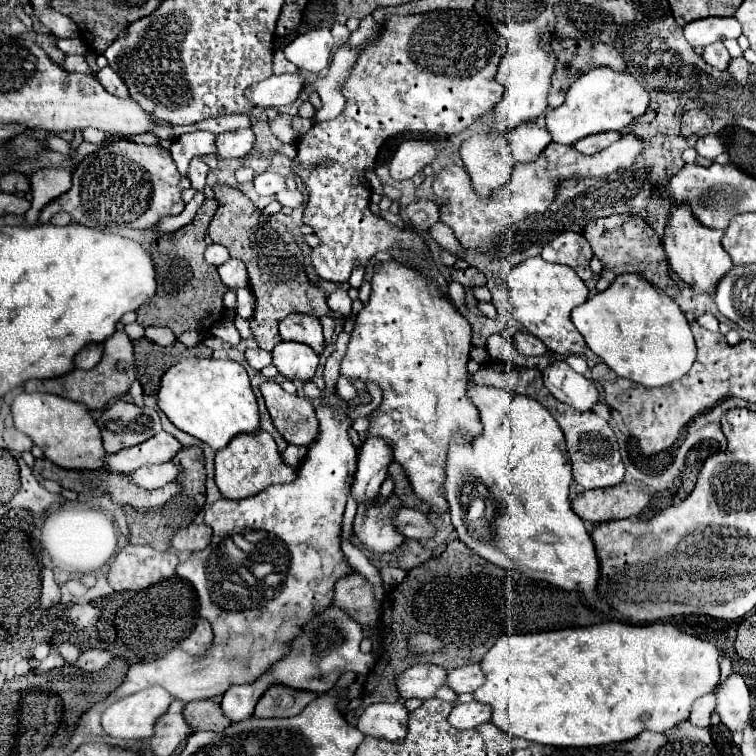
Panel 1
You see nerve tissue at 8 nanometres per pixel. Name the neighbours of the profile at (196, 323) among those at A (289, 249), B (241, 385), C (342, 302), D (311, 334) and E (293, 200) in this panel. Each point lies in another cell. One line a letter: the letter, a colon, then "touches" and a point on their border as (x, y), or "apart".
A: touches (213, 215)
B: apart
C: apart
D: apart
E: apart

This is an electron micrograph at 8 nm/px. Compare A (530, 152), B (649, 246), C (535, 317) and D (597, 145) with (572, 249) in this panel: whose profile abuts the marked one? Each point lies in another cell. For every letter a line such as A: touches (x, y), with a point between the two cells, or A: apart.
A: apart
B: touches (588, 243)
C: touches (564, 264)
D: apart

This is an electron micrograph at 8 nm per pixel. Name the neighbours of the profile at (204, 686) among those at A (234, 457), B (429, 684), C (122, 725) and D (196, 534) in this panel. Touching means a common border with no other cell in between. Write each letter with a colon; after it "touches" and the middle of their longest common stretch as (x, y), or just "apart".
A: touches (263, 489)
B: apart
C: touches (150, 686)
D: touches (210, 540)

